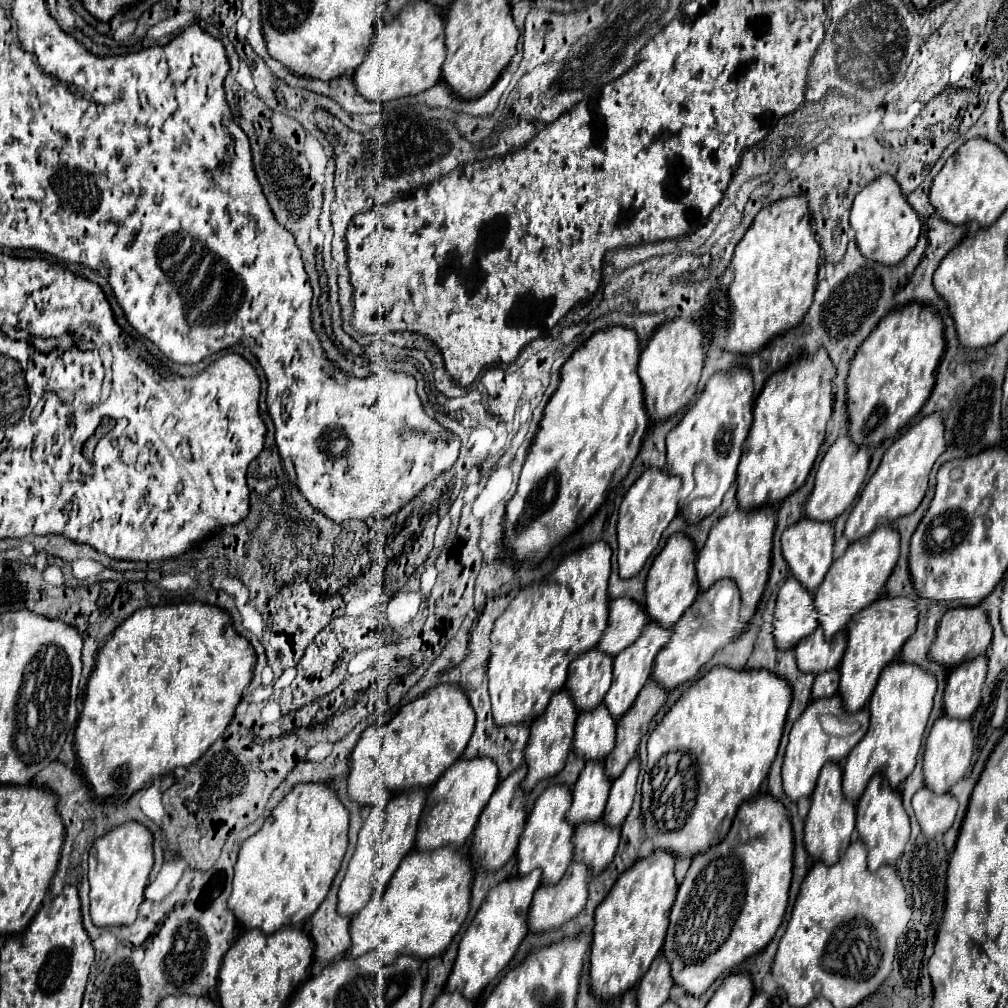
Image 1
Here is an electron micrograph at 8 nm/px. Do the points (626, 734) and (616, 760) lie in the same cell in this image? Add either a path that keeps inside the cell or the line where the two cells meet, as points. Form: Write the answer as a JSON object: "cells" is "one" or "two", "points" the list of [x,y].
{"cells":"one","points":[[622,746]]}

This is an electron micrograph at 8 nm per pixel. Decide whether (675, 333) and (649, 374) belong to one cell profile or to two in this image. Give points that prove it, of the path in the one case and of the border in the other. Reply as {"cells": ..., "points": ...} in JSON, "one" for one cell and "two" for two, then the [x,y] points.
{"cells":"one","points":[[665,354]]}

